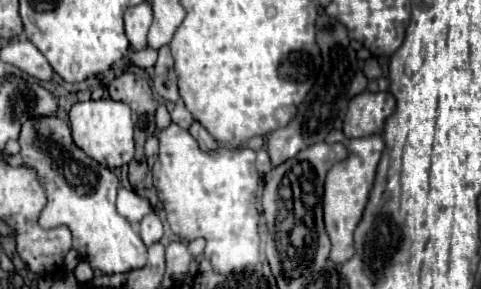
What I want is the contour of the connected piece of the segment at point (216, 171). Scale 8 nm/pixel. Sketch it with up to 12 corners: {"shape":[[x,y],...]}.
{"shape":[[170,123],[154,187],[218,273],[258,263],[252,149],[202,153]]}

